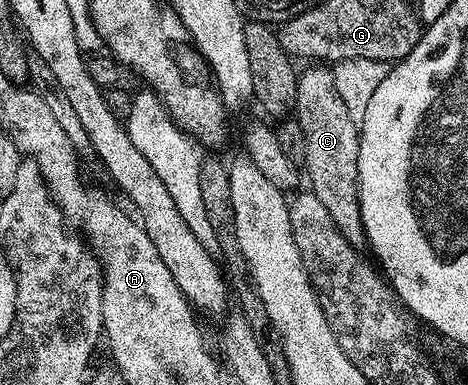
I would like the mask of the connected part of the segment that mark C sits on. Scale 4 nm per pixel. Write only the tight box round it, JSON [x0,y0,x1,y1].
[293,63,367,250]

